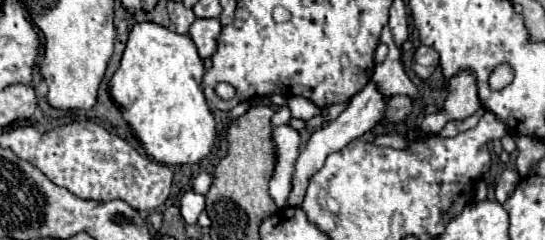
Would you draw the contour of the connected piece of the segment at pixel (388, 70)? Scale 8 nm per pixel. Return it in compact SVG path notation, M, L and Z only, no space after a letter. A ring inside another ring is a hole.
M387 25L383 27L381 41L389 45L389 53L387 53L387 59L381 65L375 67L375 71L381 71L381 73L375 73L373 81L379 85L379 89L387 97L391 97L391 95L409 95L411 99L421 101L419 87L405 73L405 67L401 65L401 53L399 53L397 45L393 43L393 37L391 37L391 31L389 31Z

